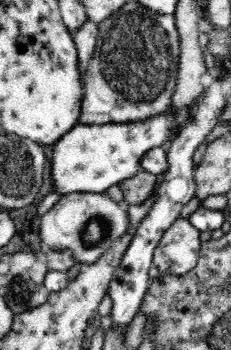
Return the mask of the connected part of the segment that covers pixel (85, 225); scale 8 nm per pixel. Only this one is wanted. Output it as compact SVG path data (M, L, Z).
M114 191L102 193L70 193L59 196L56 204L40 218L39 237L48 249L69 251L78 264L91 265L108 250L112 243L124 236L130 226L128 211L121 202L116 202Z

